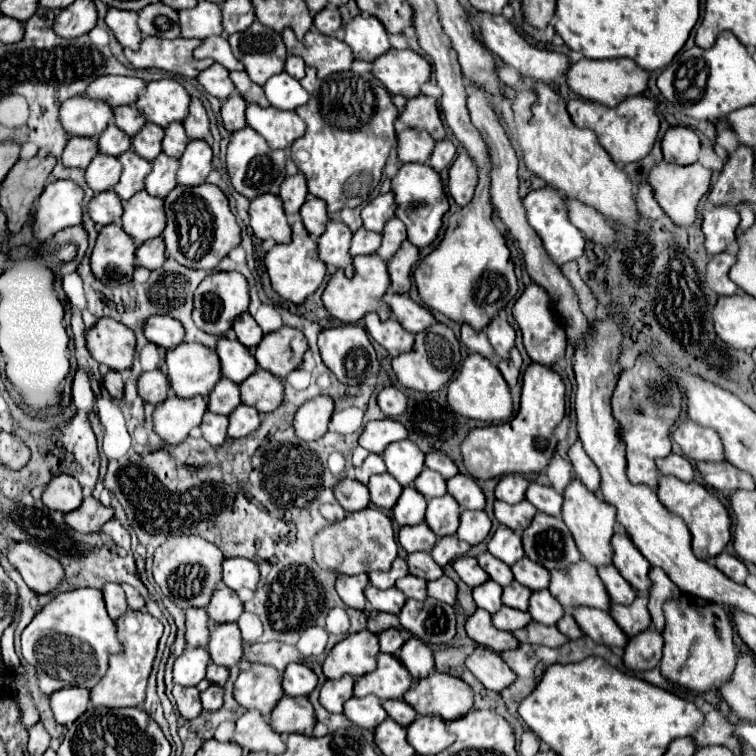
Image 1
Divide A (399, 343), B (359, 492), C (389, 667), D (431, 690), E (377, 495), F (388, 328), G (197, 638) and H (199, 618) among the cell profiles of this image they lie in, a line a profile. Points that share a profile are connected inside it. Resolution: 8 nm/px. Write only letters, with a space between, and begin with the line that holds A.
A F
B
C
D
E
G H

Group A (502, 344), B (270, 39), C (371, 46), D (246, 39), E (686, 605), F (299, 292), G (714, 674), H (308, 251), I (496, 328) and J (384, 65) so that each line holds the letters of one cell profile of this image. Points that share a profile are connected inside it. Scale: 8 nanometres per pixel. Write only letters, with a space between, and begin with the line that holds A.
A I
B D
C
E G
F H
J

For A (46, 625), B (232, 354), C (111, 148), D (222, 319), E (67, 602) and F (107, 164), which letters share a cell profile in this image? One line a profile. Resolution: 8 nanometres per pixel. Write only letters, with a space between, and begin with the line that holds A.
A E
B
C
D
F

